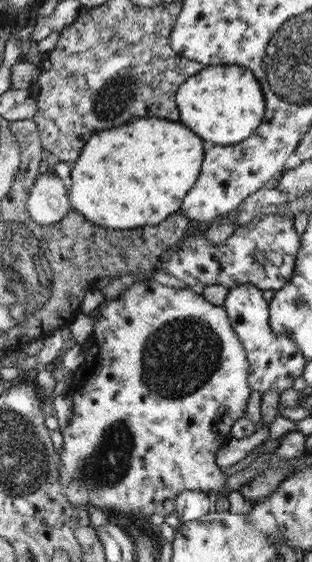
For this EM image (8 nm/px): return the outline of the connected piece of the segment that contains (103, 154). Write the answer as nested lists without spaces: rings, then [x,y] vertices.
[[[143,117],[129,125],[97,133],[87,142],[81,157],[72,164],[72,205],[97,225],[115,230],[134,231],[143,226],[157,225],[181,209],[189,191],[202,171],[203,138],[185,129],[184,124],[169,119]]]

